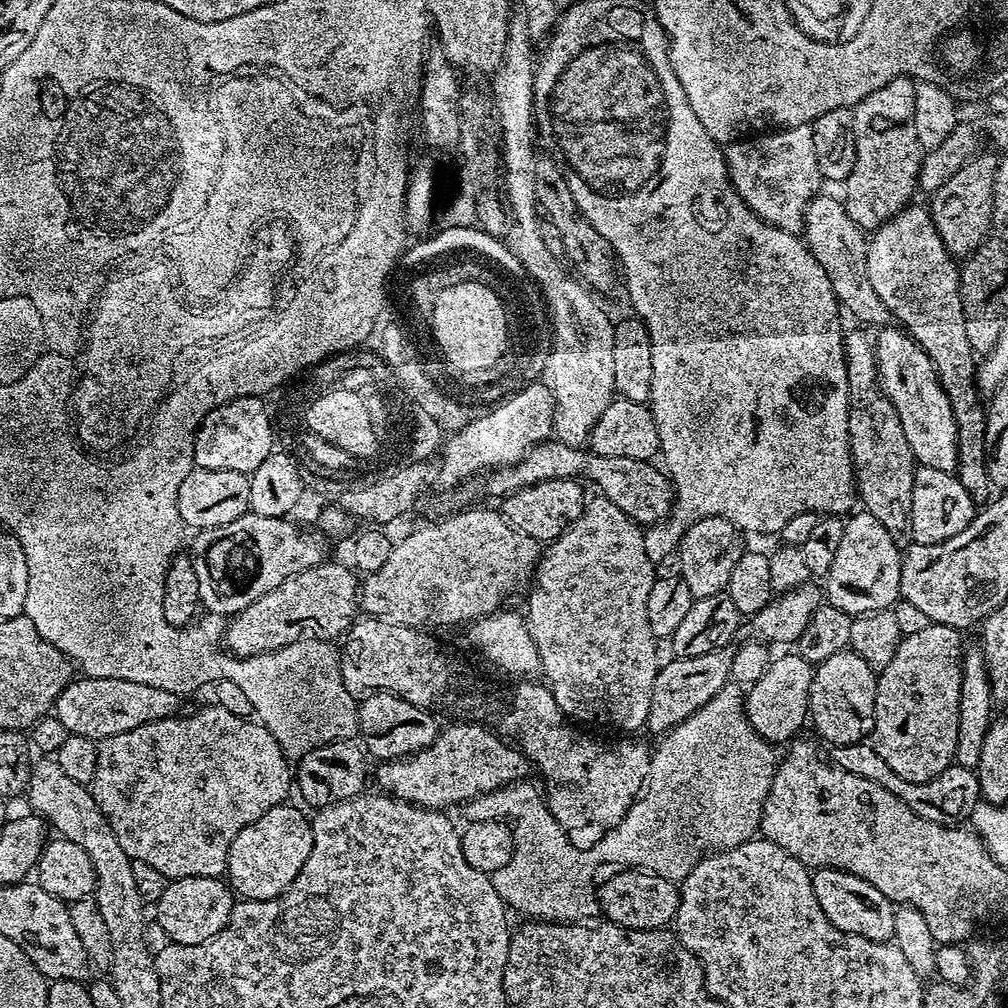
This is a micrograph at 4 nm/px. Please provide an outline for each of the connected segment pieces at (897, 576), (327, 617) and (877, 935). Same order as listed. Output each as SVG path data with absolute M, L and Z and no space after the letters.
M863 510L856 511L844 520L842 543L838 546L827 576L822 580L827 603L838 606L838 610L852 617L891 608L901 599L902 582L901 545L896 544L894 538L890 538L886 526L882 526L878 518Z
M321 561L314 567L308 567L298 574L292 574L285 581L274 586L256 598L250 606L234 616L225 627L225 647L236 656L252 656L254 653L272 652L284 645L289 645L301 639L302 634L311 636L313 639L333 641L334 638L344 633L359 609L359 579L355 571L349 565L338 562Z
M818 868L812 872L814 898L818 898L818 906L822 906L822 914L838 926L838 930L858 934L871 940L891 941L894 934L894 904L862 878L837 868Z

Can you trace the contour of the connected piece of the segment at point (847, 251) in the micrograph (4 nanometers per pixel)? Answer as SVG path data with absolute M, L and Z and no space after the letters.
M817 194L808 203L804 215L804 230L802 239L808 249L818 258L818 266L826 270L826 278L830 278L830 286L834 286L836 303L845 313L848 312L856 320L864 324L888 326L893 323L890 310L886 310L886 302L878 298L874 286L870 286L870 278L866 270L868 257L868 240L865 229L856 225L854 218L850 218L844 209L843 199Z

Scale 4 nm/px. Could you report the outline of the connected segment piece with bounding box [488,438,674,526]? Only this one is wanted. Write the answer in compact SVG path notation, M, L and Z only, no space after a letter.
M549 438L534 445L515 464L503 464L500 468L491 469L488 492L496 496L495 498L503 498L522 486L546 480L575 480L583 477L589 485L596 484L595 491L614 502L614 506L618 506L622 514L626 514L641 526L647 526L664 519L674 503L674 489L667 471L659 467L656 469L654 465L652 460L603 456L583 447Z

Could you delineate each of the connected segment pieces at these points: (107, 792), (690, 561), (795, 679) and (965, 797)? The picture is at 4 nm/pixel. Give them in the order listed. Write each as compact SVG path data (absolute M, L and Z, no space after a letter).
M209 702L205 708L192 712L189 716L177 714L170 718L162 718L154 722L146 722L146 726L134 726L134 730L126 730L126 734L114 734L110 738L99 741L96 745L98 750L98 770L94 770L94 778L90 785L90 791L95 796L106 822L110 822L110 830L114 830L114 838L118 838L118 846L126 850L130 859L138 862L147 862L154 866L158 874L162 874L168 880L178 878L210 878L211 876L223 877L228 871L228 855L234 838L250 822L258 822L266 810L285 803L288 795L294 792L294 768L289 757L282 750L282 746L274 738L274 734L265 724L249 717L239 717L238 714L230 714L222 706L215 702Z
M707 516L695 520L690 530L686 530L686 534L680 539L678 549L678 557L680 556L678 575L684 579L694 598L710 598L710 594L718 594L727 589L734 565L746 551L746 544L740 539L742 539L740 529L721 516Z
M799 654L769 659L768 669L747 689L744 696L744 717L752 729L773 746L791 741L796 732L809 719L808 699L812 685L813 665L807 664Z
M871 743L842 744L831 749L831 759L839 766L852 774L858 774L862 778L870 778L870 782L878 782L890 794L897 796L914 814L926 818L935 824L946 824L955 820L958 816L967 817L975 804L981 803L982 797L975 768L967 768L953 762L942 774L930 778L930 782L906 782L906 778L898 778L890 766L886 766L882 754L878 754Z

